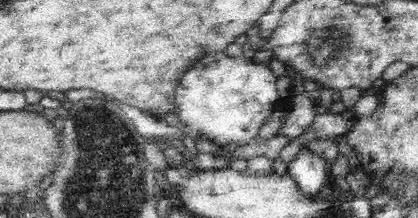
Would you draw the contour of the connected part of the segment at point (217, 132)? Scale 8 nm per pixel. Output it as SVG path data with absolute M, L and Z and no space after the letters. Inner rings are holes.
M212 52L198 58L184 72L171 108L189 128L191 137L204 137L220 147L227 144L246 146L258 138L260 128L278 110L280 94L276 80L268 64L256 64L244 56Z

